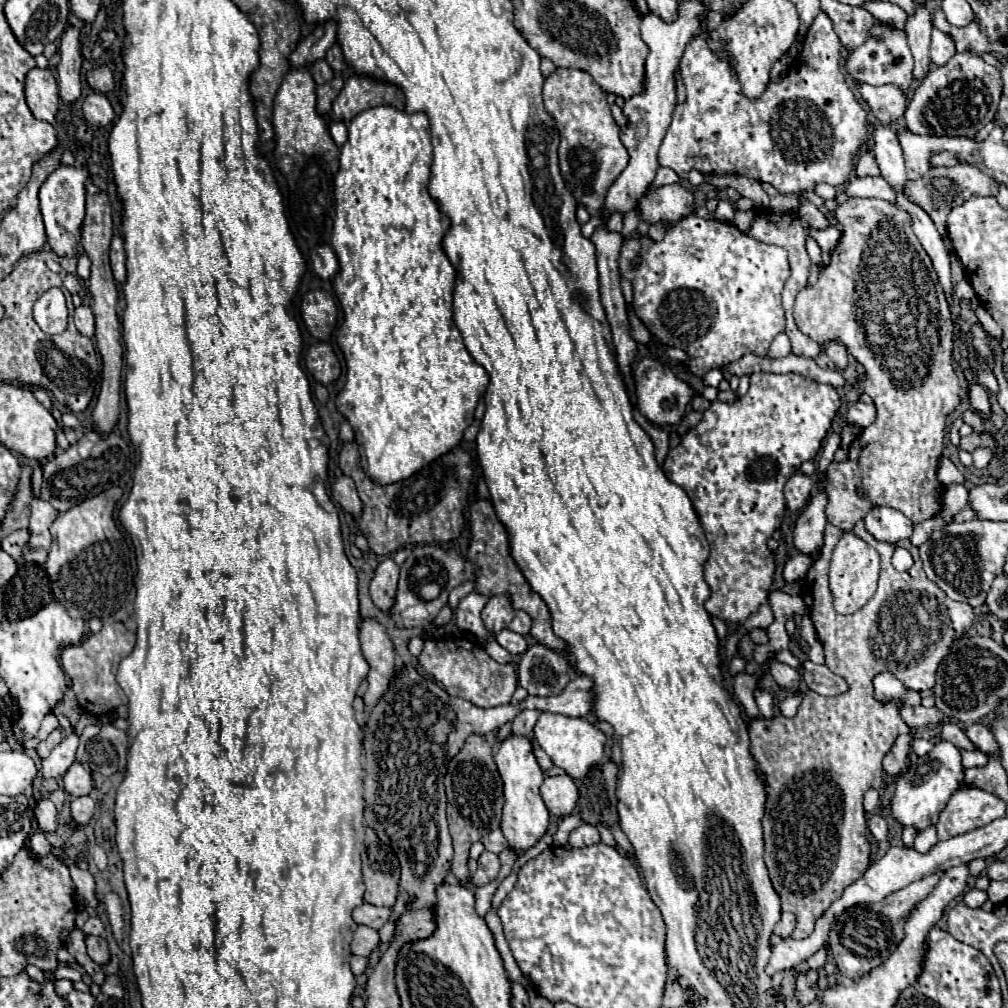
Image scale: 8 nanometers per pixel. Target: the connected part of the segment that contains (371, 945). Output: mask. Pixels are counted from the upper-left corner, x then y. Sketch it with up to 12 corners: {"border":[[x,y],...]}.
{"border":[[366,925],[354,931],[352,955],[368,957],[378,945],[378,931]]}

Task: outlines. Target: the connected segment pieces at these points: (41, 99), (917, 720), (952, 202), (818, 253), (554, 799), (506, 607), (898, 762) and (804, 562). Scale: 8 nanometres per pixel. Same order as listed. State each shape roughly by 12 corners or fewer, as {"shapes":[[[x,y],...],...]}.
{"shapes":[[[50,69],[26,75],[26,103],[36,119],[54,123],[60,109]],[[936,707],[900,709],[906,725],[924,727],[944,721]],[[974,165],[936,167],[906,191],[946,237],[946,213],[998,183]],[[808,239],[806,249],[810,259],[820,267],[822,263],[822,249],[814,239]],[[546,777],[540,793],[554,817],[566,817],[578,803],[572,777]],[[492,595],[482,609],[484,625],[496,635],[516,609],[510,595]],[[910,733],[898,735],[884,757],[884,771],[898,775],[906,767]],[[796,555],[784,565],[782,575],[790,583],[804,579],[810,559]]]}

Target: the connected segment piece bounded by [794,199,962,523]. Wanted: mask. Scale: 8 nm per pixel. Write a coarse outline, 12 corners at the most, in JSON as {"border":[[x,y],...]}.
{"border":[[834,213],[798,329],[864,367],[878,419],[830,513],[942,511],[954,325],[910,215]]}

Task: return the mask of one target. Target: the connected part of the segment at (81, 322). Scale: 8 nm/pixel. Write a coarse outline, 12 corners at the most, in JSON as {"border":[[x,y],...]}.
{"border":[[76,307],[76,329],[92,337],[94,315],[90,307]]}

